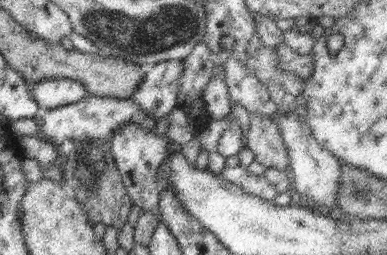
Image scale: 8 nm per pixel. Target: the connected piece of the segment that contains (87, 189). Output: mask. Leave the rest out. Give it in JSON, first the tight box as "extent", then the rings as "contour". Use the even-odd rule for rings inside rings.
{"extent":[60,139,132,232],"contour":[[[70,139],[60,146],[67,155],[64,164],[65,182],[63,186],[66,193],[80,202],[92,227],[102,224],[121,232],[123,226],[128,223],[127,216],[131,210],[132,200],[127,194],[116,162],[110,153],[109,144],[100,143],[99,140],[78,141]]]}

